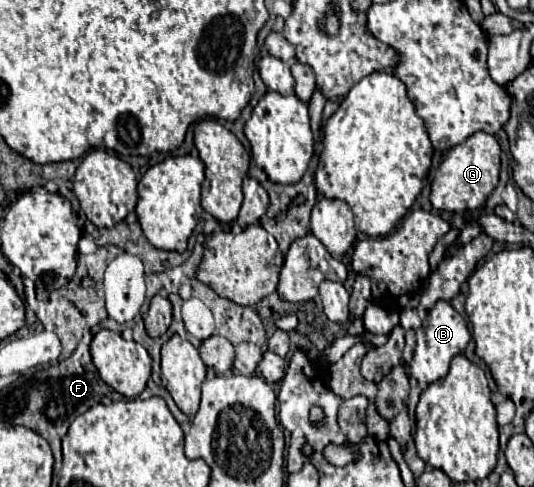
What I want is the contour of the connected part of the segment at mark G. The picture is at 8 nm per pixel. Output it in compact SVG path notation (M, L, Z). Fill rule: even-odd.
M475 132L463 144L457 144L447 152L441 166L435 172L431 184L431 204L441 212L473 212L479 210L487 196L495 190L499 182L501 147L495 136L487 132Z

